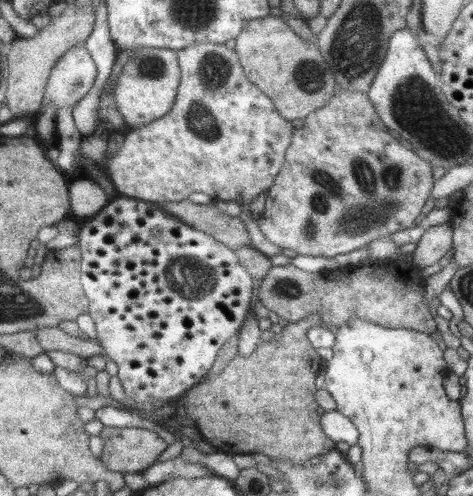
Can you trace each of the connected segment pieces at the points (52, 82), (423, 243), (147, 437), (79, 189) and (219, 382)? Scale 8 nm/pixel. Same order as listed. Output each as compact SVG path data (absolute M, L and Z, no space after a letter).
M83 45L68 50L52 68L39 114L44 113L49 101L55 104L56 111L64 105L73 108L92 91L97 72L94 59Z
M451 221L427 227L412 253L412 263L420 269L436 264L448 250L453 248L453 225Z
M105 426L100 436L105 440L100 460L117 473L146 471L168 445L163 436L147 428Z
M86 177L69 183L69 199L75 219L93 217L110 201L106 191Z
M316 313L309 314L306 318L299 320L298 322L290 322L283 329L283 332L276 336L273 341L263 341L258 343L255 351L248 356L242 356L237 353L237 355L226 365L226 368L212 380L206 380L196 386L193 386L186 394L184 394L181 400L185 400L184 404L185 410L188 414L188 418L191 418L197 424L199 432L202 434L202 438L205 442L210 443L215 450L220 450L221 452L235 454L252 454L252 453L262 453L269 456L272 460L290 460L293 462L304 462L309 458L314 458L315 456L326 454L329 450L335 448L335 442L330 440L324 434L321 425L321 415L318 414L319 404L315 401L315 392L317 391L316 385L314 385L314 380L316 376L319 375L319 371L322 366L322 358L318 355L316 348L311 345L309 338L307 337L308 329L311 326L316 326L320 324L321 320Z

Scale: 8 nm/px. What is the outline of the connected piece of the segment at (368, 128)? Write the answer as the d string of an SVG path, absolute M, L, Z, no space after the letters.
M348 89L339 90L340 93L332 95L330 102L304 119L302 127L294 129L294 138L292 144L286 152L286 158L280 172L275 176L272 186L269 186L268 195L265 202L265 210L262 216L256 220L264 236L274 245L282 248L290 248L297 254L306 256L327 256L332 258L338 254L346 254L352 250L358 250L369 245L372 241L379 241L388 237L398 230L404 230L414 226L414 221L424 208L424 204L429 199L430 191L433 189L435 180L432 176L434 167L426 162L406 146L400 145L400 142L388 132L388 127L382 124L378 118L369 96L366 93L348 91Z

